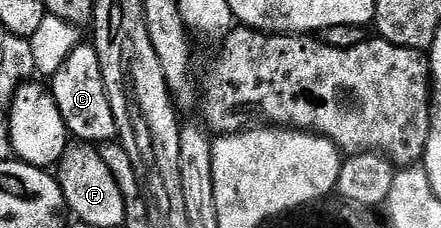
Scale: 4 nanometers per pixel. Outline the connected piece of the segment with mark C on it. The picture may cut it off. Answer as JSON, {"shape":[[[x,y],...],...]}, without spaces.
{"shape":[[[81,41],[74,53],[70,53],[66,61],[62,61],[62,69],[58,69],[58,73],[51,76],[50,90],[58,105],[58,113],[62,113],[62,121],[67,125],[69,136],[73,140],[103,145],[117,138],[114,109],[110,109],[102,77],[102,65],[91,42]]]}

